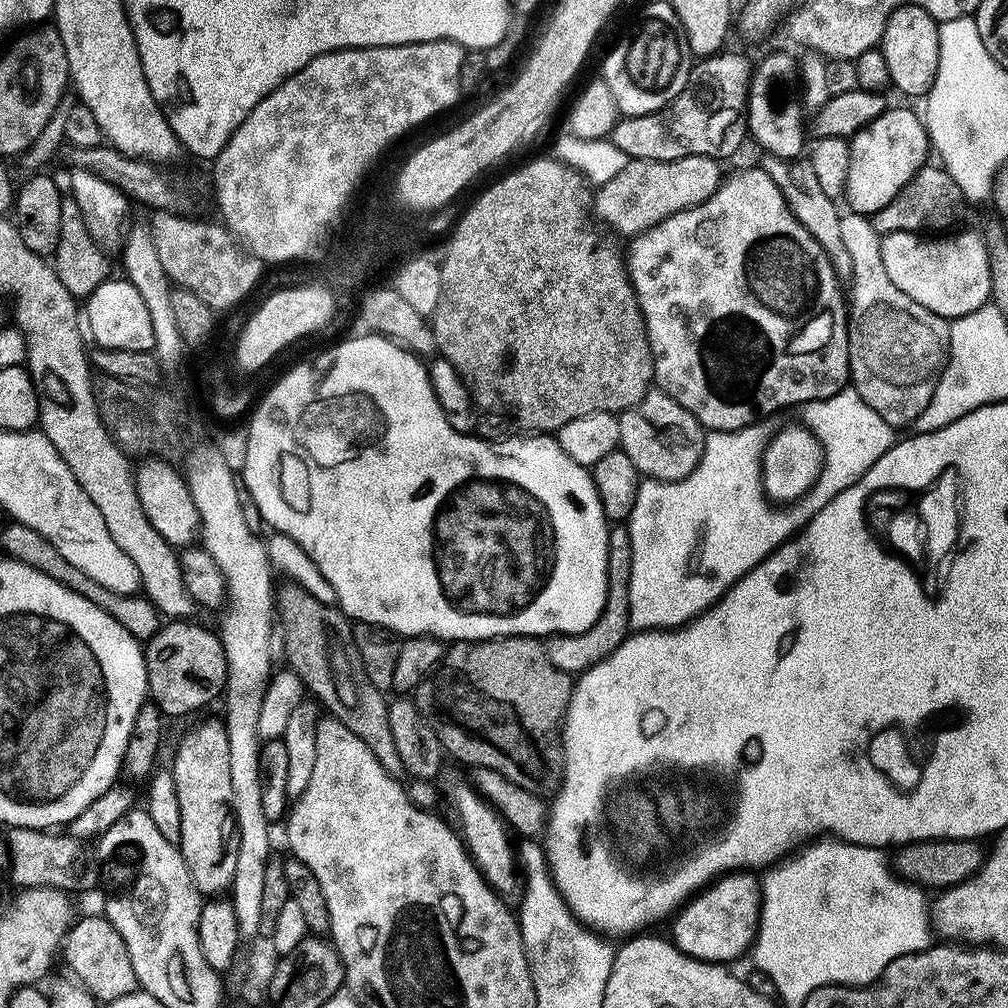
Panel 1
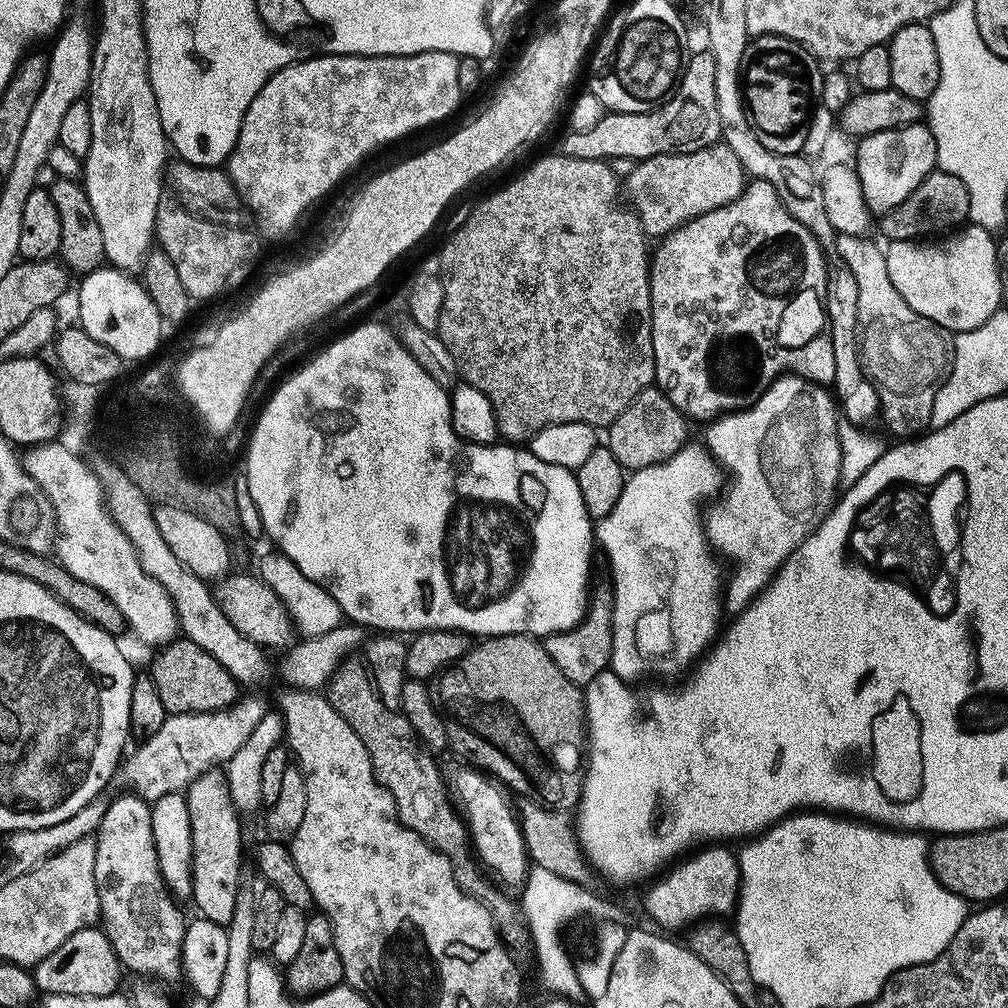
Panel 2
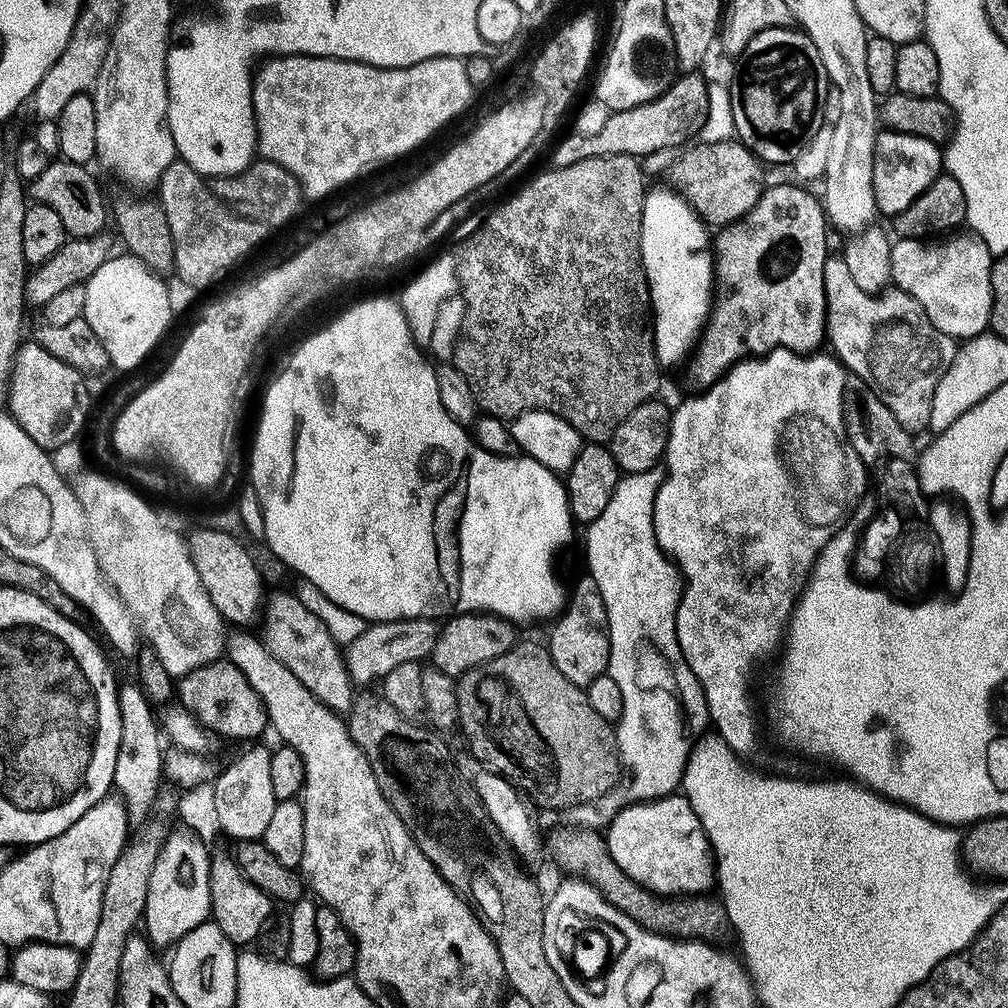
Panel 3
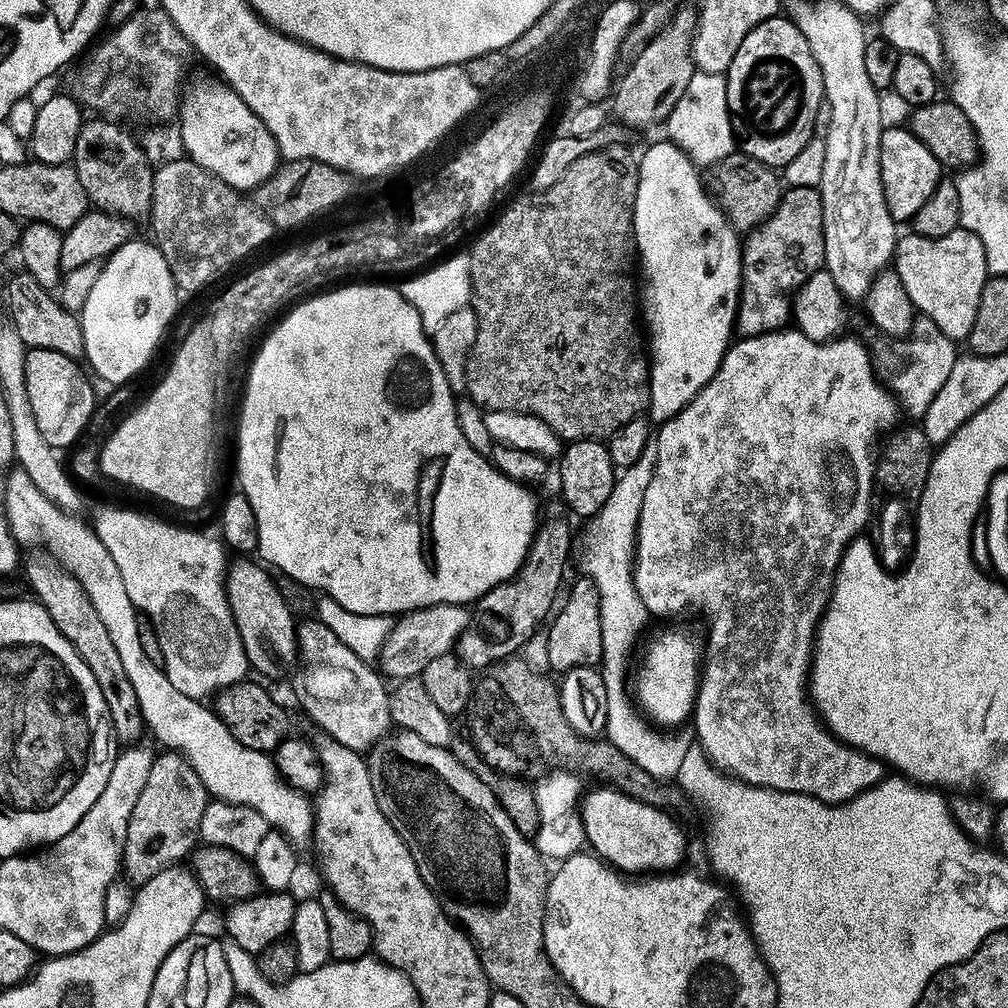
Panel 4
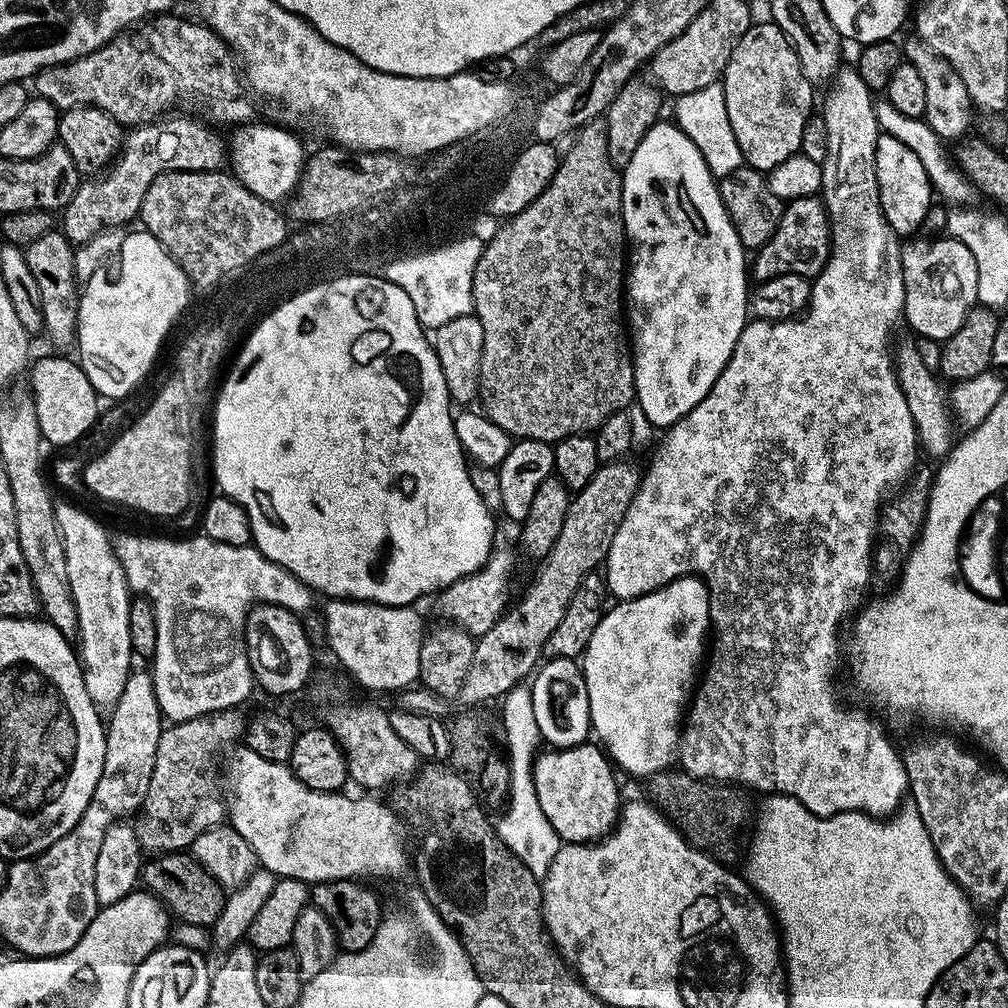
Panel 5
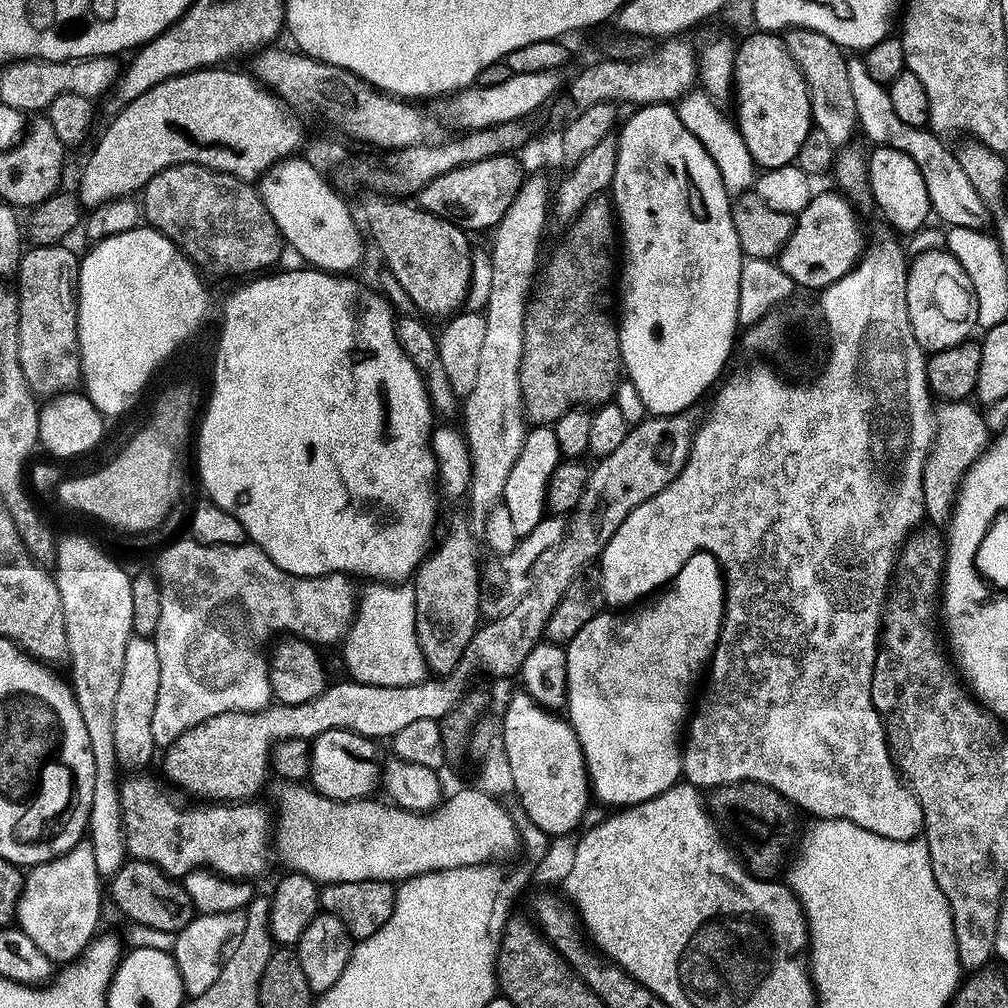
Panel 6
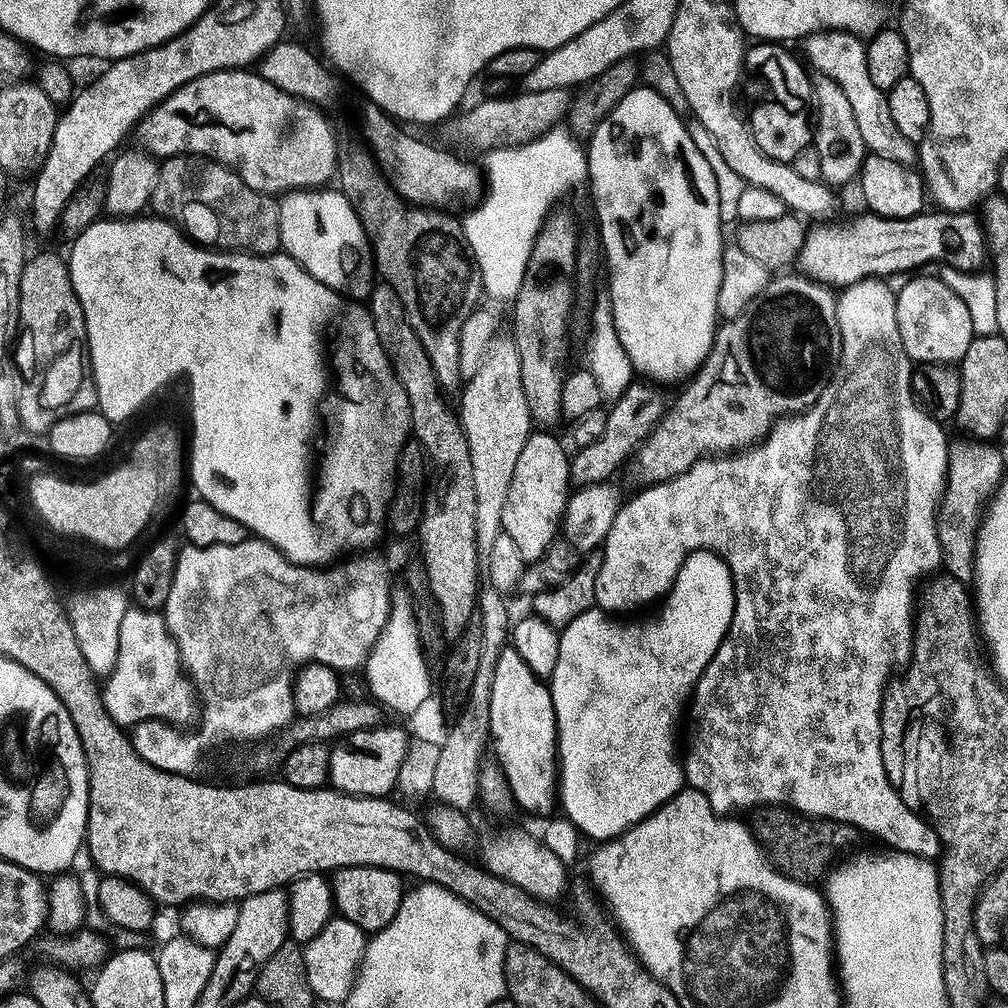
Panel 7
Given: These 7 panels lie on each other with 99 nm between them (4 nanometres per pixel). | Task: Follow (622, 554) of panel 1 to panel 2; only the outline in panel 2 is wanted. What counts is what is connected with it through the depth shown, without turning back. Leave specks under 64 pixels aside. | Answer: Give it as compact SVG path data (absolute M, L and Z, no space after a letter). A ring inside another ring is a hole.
M611 579L595 581L588 597L588 606L584 609L584 617L574 627L565 632L551 632L543 637L542 643L546 654L554 658L554 666L570 678L570 682L587 686L598 678L598 674L609 671L612 662L612 639L614 630L614 594Z

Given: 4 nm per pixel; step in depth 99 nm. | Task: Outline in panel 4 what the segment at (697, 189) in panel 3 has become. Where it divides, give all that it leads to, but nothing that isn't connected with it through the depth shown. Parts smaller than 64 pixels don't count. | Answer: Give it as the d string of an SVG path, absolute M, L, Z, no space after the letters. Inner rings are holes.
M736 150L707 169L706 191L737 233L747 234L763 220L770 218L778 206L782 195L782 180L773 169Z

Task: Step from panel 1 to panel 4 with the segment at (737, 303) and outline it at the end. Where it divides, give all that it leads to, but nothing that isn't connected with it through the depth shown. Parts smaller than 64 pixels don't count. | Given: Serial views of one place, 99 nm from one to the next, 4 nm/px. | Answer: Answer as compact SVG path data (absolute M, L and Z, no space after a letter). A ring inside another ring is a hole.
M789 187L778 206L742 244L740 303L735 331L741 337L783 329L790 320L790 297L824 264L822 198L815 188Z

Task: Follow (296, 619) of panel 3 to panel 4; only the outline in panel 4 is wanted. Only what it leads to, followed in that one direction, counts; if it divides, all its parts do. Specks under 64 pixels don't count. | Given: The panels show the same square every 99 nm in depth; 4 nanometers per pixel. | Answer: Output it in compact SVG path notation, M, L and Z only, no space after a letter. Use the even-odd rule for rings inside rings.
M304 618L299 621L296 629L296 655L298 663L291 673L292 692L298 703L304 707L304 712L320 727L325 736L334 738L340 745L355 752L365 753L387 735L393 727L390 718L389 689L385 688L381 673L367 661L358 658L356 654L319 618Z

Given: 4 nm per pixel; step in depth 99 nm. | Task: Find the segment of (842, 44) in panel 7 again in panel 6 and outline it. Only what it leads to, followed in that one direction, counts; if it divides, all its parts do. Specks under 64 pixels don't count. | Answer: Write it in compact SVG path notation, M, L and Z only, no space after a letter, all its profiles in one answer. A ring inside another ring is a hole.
M861 57L847 59L847 74L850 90L853 91L859 131L865 132L873 140L873 145L900 150L914 160L914 166L918 166L922 179L926 182L926 194L930 198L935 219L937 216L944 226L983 229L984 219L989 219L990 216L988 207L982 202L978 190L974 190L974 182L970 182L966 170L962 170L955 151L950 148L948 150L944 146L945 141L927 127L915 128L900 121L898 114L894 114L887 87L870 78Z

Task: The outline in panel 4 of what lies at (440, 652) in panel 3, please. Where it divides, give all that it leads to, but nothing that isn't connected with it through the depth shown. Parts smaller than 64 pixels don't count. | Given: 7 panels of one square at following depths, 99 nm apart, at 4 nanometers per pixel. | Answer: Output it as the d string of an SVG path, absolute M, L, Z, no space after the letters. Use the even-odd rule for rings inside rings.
M556 502L543 509L538 520L536 535L527 560L512 579L475 601L466 630L456 640L454 654L470 670L487 670L501 660L515 657L540 625L547 610L561 595L560 583L564 580L564 567L572 552L572 524L570 513L563 503Z

